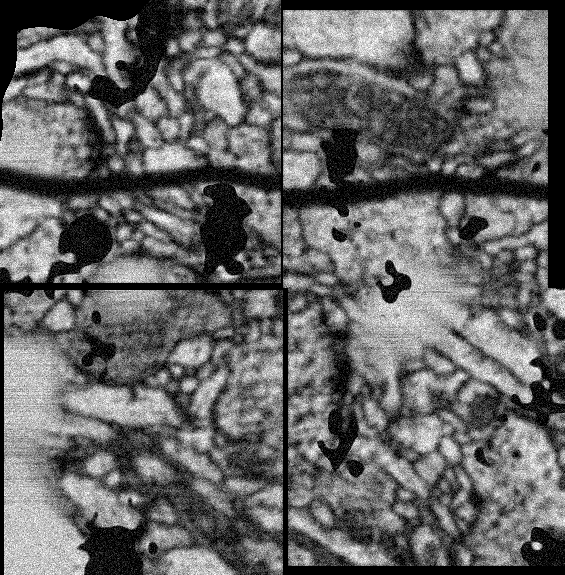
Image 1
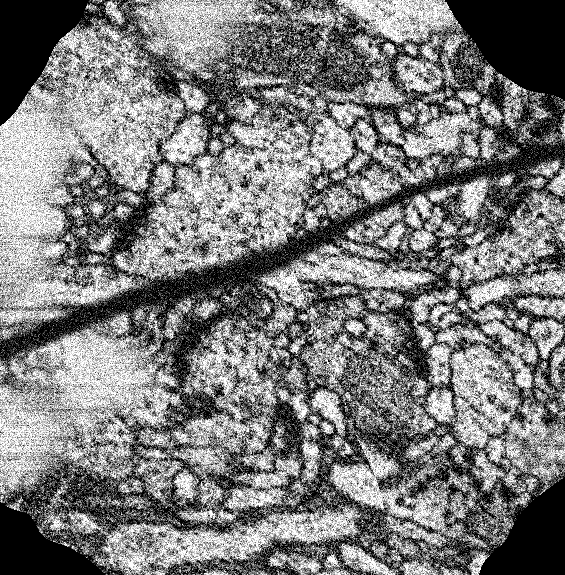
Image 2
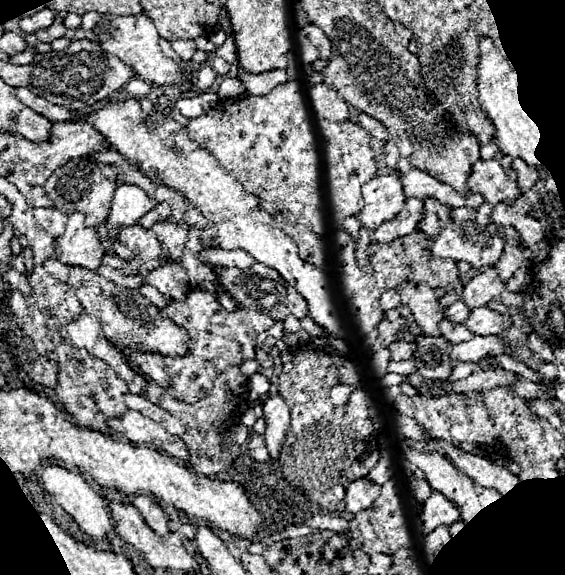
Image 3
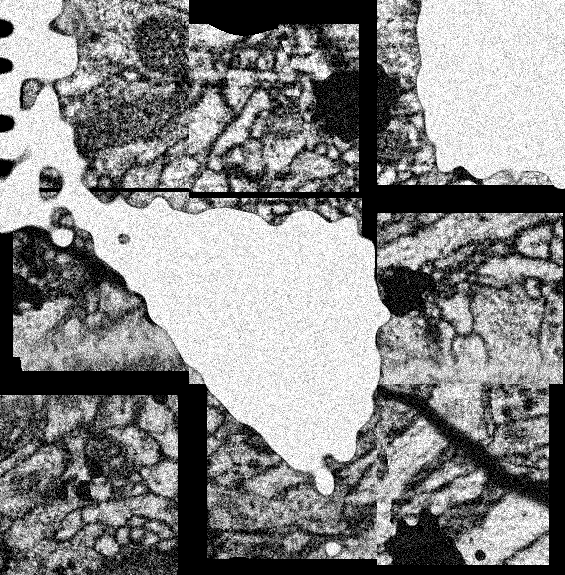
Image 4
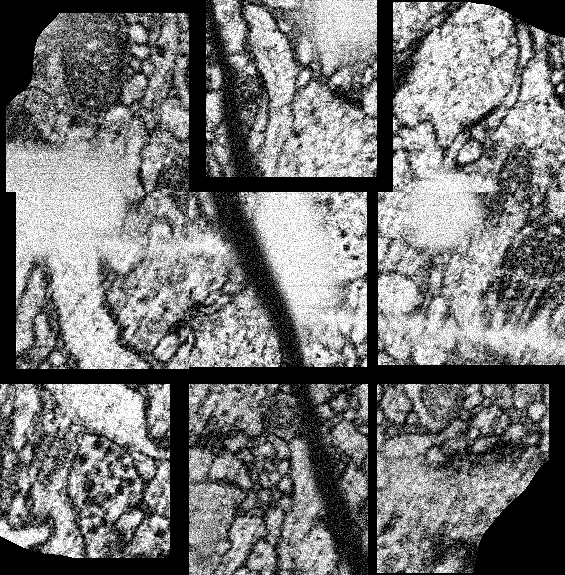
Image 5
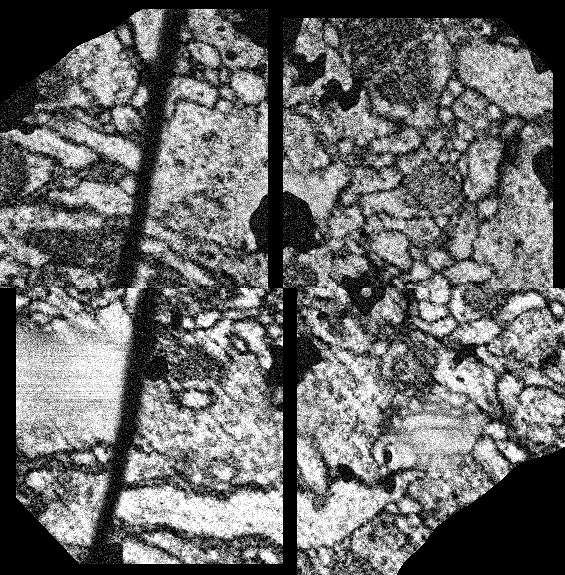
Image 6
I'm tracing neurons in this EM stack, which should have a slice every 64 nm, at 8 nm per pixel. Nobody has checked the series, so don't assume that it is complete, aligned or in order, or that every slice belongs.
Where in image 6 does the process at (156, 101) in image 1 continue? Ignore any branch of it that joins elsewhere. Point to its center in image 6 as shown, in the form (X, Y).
(468, 271)

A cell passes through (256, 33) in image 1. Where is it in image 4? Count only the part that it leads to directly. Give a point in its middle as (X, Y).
(239, 85)

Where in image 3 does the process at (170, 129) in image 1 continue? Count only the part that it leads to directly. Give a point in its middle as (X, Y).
(458, 312)

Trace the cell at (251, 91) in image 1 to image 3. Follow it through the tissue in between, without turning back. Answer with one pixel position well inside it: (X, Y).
(463, 214)

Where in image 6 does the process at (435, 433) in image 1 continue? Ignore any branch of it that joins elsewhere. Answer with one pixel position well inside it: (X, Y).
(114, 320)

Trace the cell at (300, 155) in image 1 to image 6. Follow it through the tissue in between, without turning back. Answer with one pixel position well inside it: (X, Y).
(324, 186)

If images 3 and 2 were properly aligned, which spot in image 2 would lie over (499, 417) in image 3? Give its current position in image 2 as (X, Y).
(540, 227)

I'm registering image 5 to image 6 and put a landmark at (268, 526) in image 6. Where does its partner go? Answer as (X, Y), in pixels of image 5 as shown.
(85, 363)

